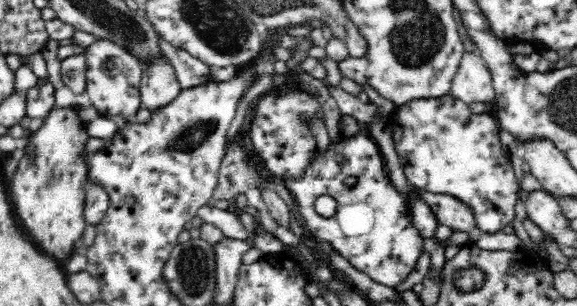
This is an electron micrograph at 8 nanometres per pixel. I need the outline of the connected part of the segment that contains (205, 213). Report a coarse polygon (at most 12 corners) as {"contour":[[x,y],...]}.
{"contour":[[206,205],[198,211],[225,237],[249,243],[254,233],[239,215]]}

